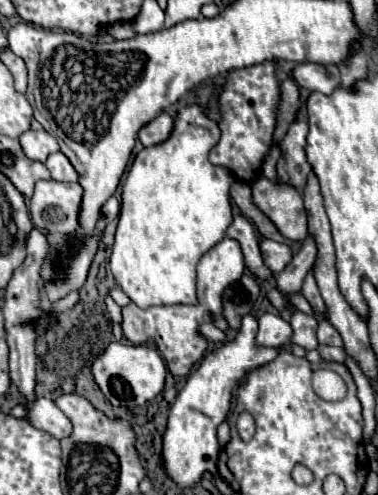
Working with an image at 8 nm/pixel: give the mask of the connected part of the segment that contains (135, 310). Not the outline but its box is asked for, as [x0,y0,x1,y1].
[123,239,245,381]

